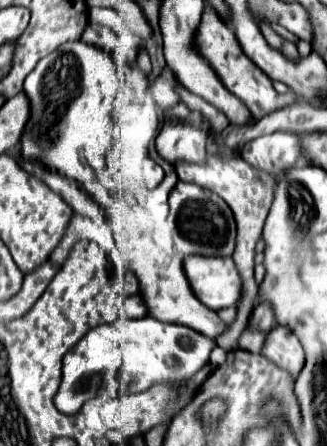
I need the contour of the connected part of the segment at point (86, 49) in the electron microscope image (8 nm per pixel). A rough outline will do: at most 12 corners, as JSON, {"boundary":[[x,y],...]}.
{"boundary":[[60,45],[24,81],[20,155],[76,181],[116,233],[114,59]]}

